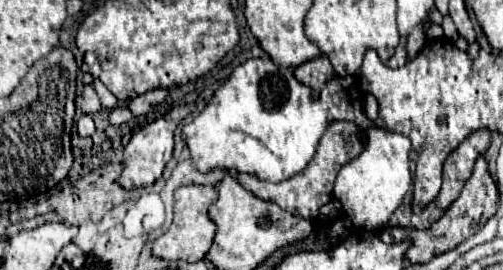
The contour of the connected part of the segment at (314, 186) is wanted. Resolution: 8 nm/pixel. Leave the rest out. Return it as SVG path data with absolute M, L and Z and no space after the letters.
M336 121L328 127L324 137L320 139L320 147L318 147L314 159L308 163L308 167L302 173L296 173L294 177L290 177L286 181L280 181L280 183L262 181L262 179L258 179L256 175L250 175L250 173L238 173L238 181L240 181L240 185L244 185L244 189L256 193L256 197L272 201L272 203L280 205L284 211L312 221L312 219L318 217L320 207L324 207L326 203L330 203L334 199L332 191L334 191L338 171L348 161L358 157L362 151L364 151L364 131L352 121L346 121L346 123Z

